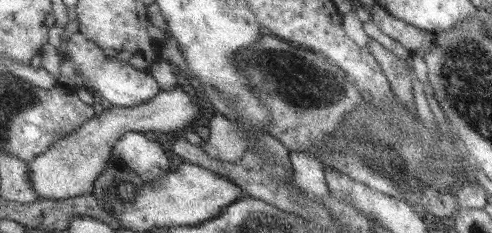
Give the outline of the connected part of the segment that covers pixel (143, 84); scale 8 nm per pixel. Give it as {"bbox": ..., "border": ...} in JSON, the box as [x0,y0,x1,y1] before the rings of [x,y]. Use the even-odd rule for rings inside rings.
{"bbox":[59,32,160,107],"border":[[[80,32],[66,33],[63,35],[62,45],[59,52],[62,53],[62,60],[73,60],[82,76],[86,88],[96,90],[101,98],[106,98],[112,106],[134,107],[139,104],[151,101],[160,91],[160,86],[151,73],[140,71],[130,62],[123,59],[112,58],[99,46],[99,43],[92,42],[86,35]]]}

